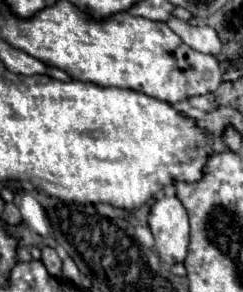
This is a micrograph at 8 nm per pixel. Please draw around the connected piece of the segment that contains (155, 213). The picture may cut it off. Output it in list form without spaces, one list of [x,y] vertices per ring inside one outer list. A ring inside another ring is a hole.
[[[163,196],[151,206],[149,228],[163,262],[173,266],[185,260],[189,246],[189,216],[177,196]]]

